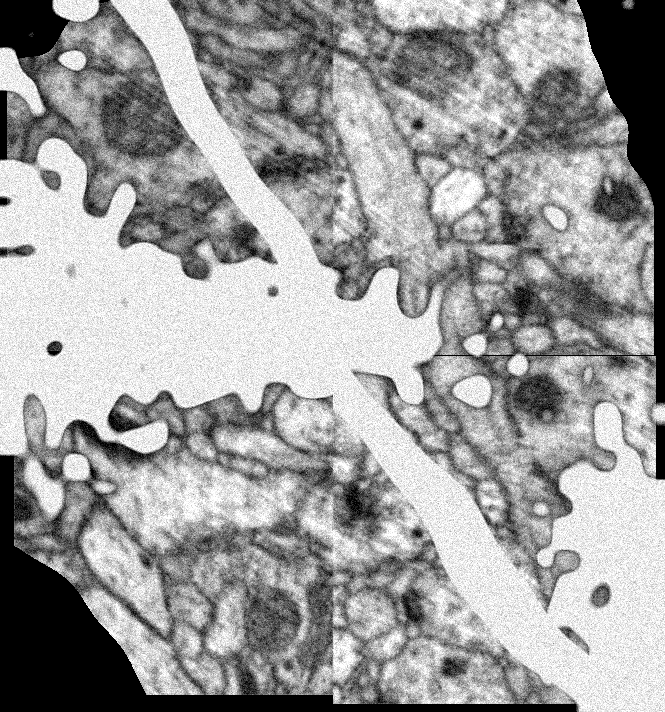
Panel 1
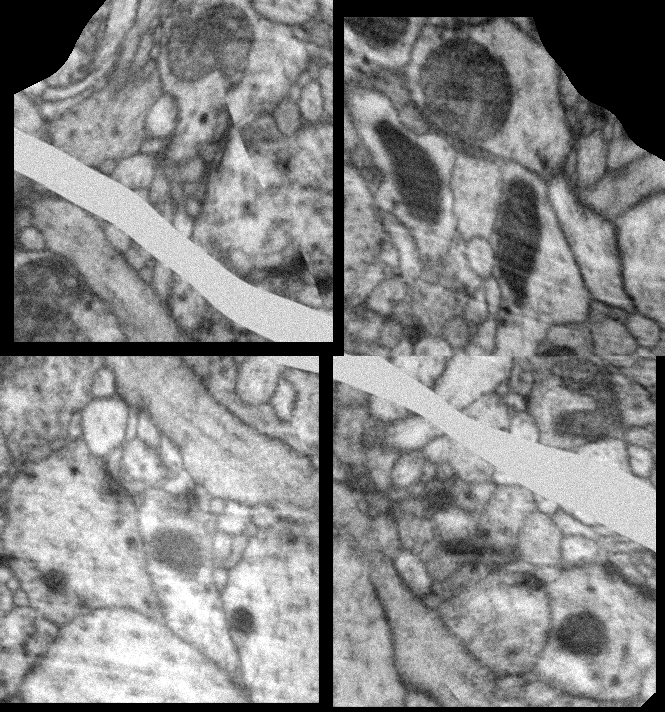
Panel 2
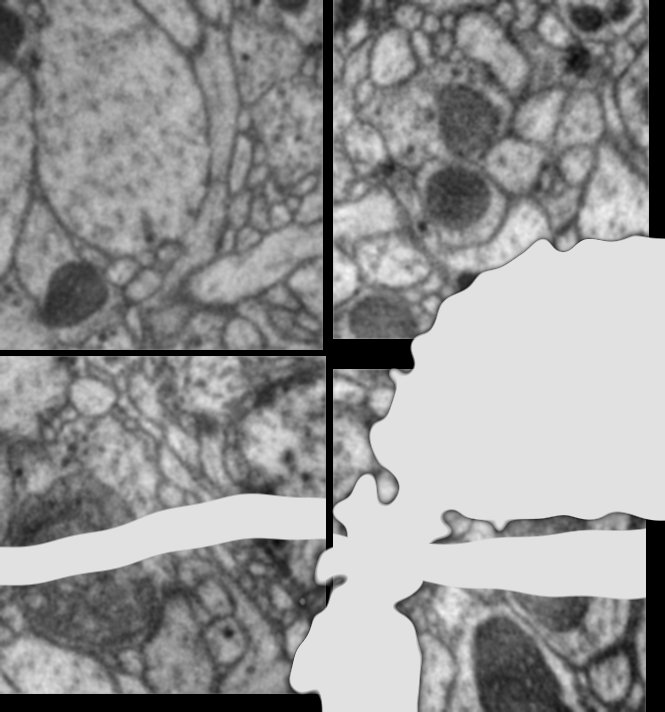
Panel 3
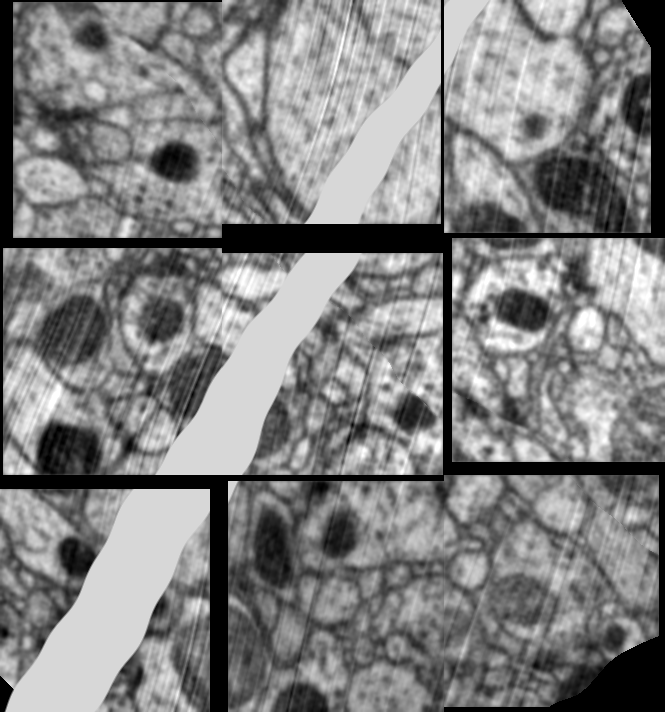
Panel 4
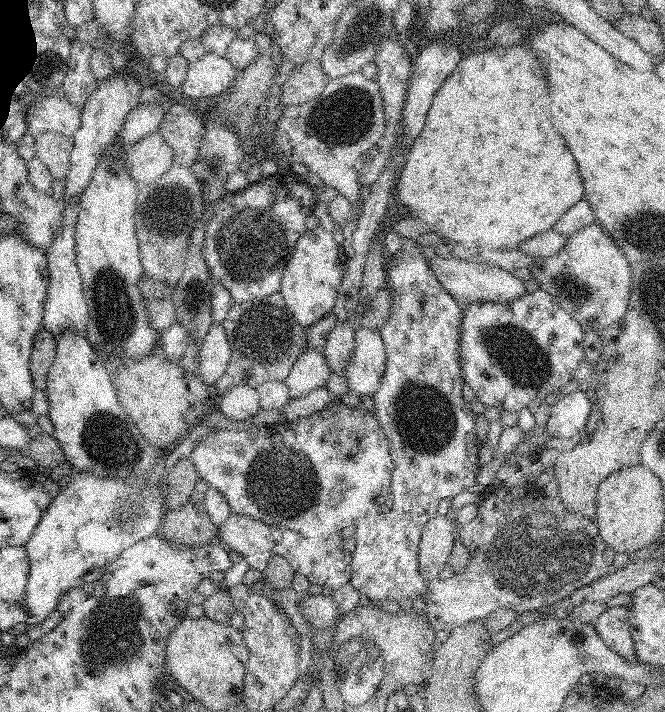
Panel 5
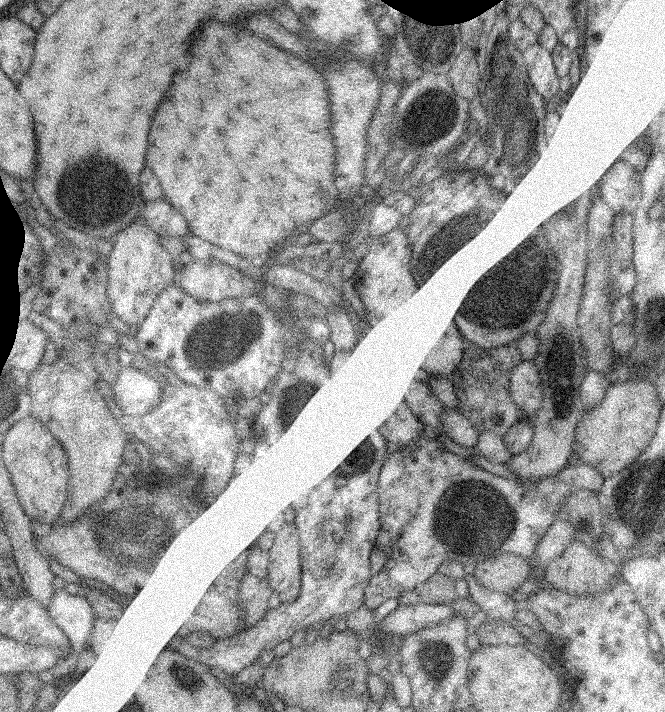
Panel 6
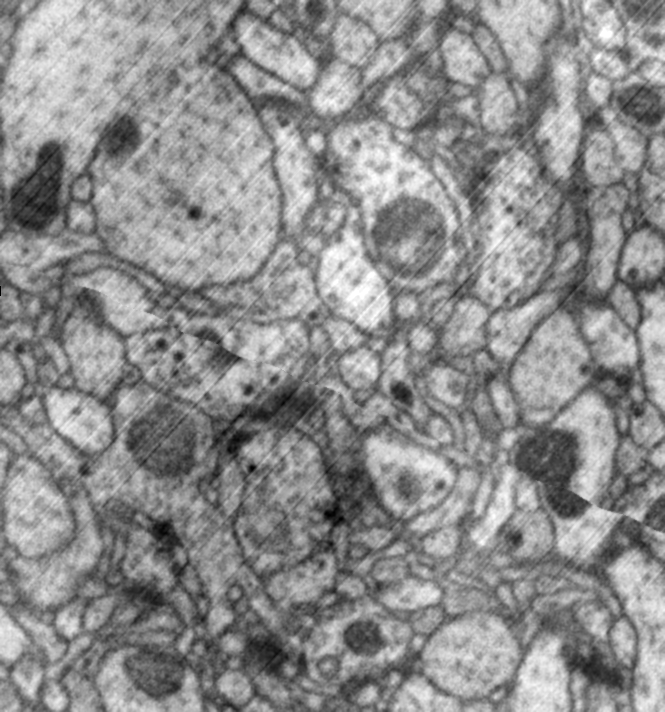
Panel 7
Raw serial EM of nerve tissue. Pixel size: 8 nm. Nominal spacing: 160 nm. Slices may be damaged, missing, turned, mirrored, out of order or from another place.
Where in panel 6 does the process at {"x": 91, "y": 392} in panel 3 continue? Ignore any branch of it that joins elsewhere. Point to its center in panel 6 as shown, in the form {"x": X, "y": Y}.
{"x": 140, "y": 394}

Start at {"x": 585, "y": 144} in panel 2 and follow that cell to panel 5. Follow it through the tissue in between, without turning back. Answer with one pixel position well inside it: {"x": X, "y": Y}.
{"x": 44, "y": 351}

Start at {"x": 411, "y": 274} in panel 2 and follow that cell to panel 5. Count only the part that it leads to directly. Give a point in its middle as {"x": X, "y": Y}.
{"x": 242, "y": 402}

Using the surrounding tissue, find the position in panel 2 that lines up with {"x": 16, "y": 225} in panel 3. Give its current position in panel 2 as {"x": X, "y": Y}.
{"x": 189, "y": 645}

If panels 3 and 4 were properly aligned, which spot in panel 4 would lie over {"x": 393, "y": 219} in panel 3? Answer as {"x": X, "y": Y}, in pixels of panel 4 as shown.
{"x": 138, "y": 317}

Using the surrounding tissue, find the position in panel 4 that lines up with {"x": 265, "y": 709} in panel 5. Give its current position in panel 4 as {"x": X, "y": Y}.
{"x": 444, "y": 690}

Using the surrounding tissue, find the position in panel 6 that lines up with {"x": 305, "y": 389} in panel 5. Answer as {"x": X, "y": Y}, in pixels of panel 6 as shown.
{"x": 451, "y": 435}

